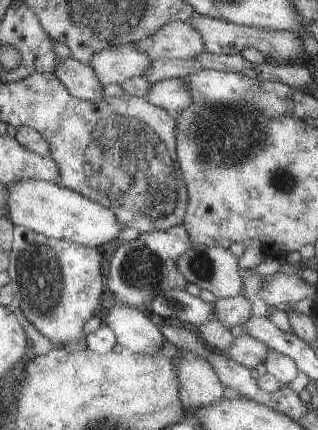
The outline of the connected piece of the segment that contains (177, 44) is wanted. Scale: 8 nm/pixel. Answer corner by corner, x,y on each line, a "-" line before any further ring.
179,20
163,24
156,32
136,41
134,46
150,60
187,59
204,52
199,33
189,24

